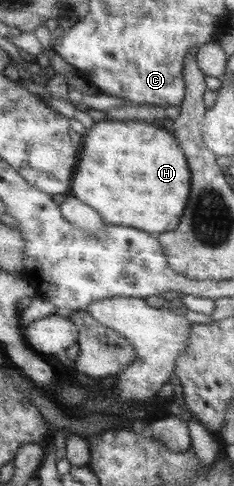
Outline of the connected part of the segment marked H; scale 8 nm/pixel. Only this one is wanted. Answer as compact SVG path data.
M107 119L105 121L96 122L90 129L86 130L83 145L82 155L80 155L80 151L78 151L80 159L78 160L78 167L76 167L76 169L80 169L80 171L75 170L76 175L74 175L74 181L72 181L71 184L72 189L74 189L71 193L72 196L78 197L80 201L86 201L86 205L94 207L94 209L100 213L100 217L102 217L106 223L110 223L110 225L128 225L128 227L141 229L153 235L172 231L178 227L180 217L182 217L182 213L184 213L184 209L186 209L186 203L188 203L188 195L190 195L190 168L184 150L181 149L172 131L146 121L118 121Z

